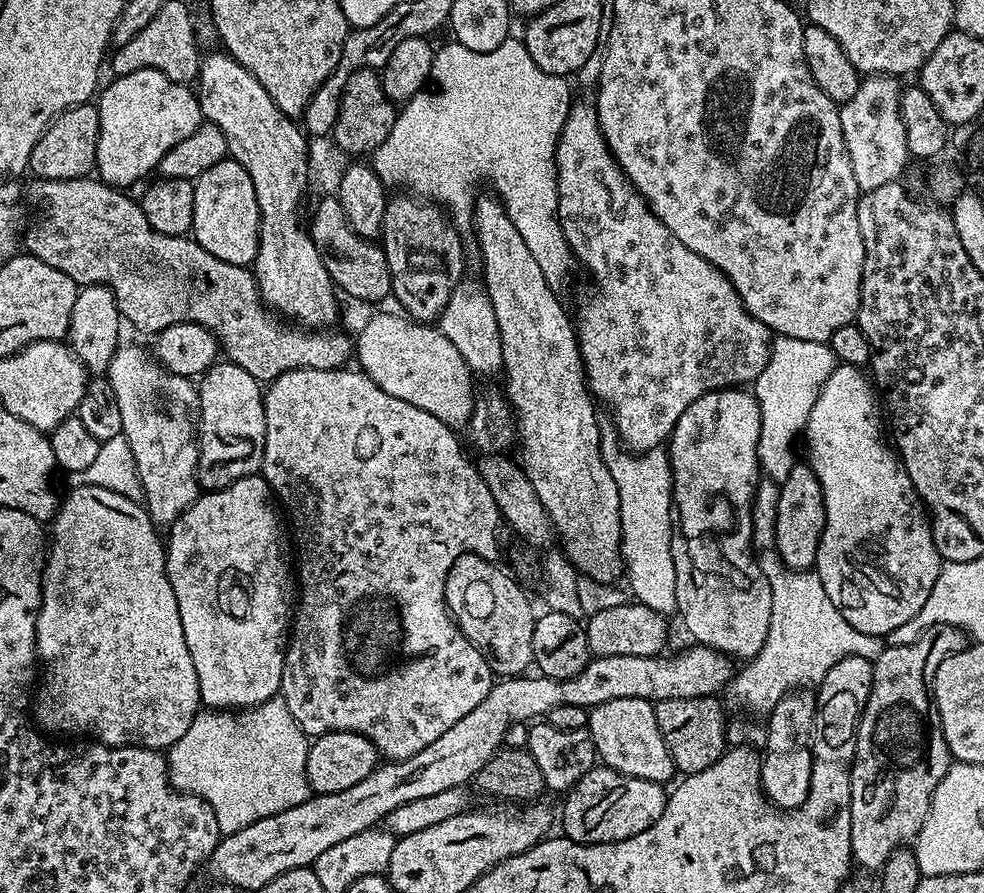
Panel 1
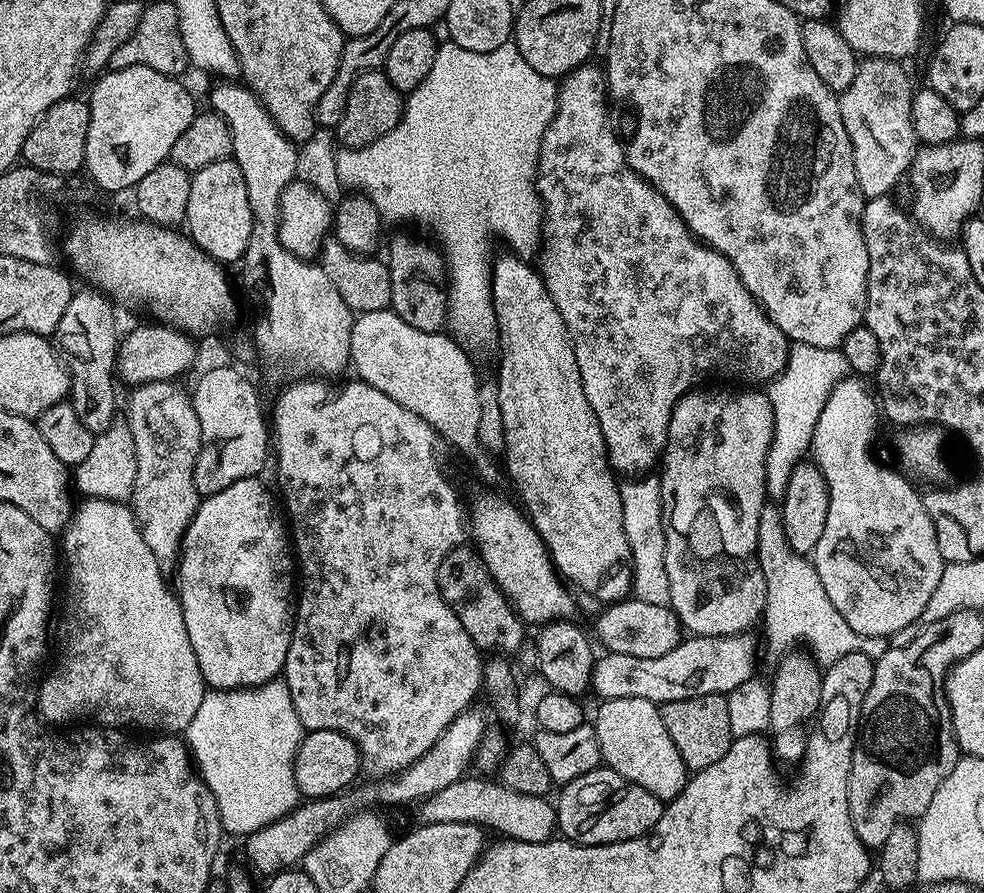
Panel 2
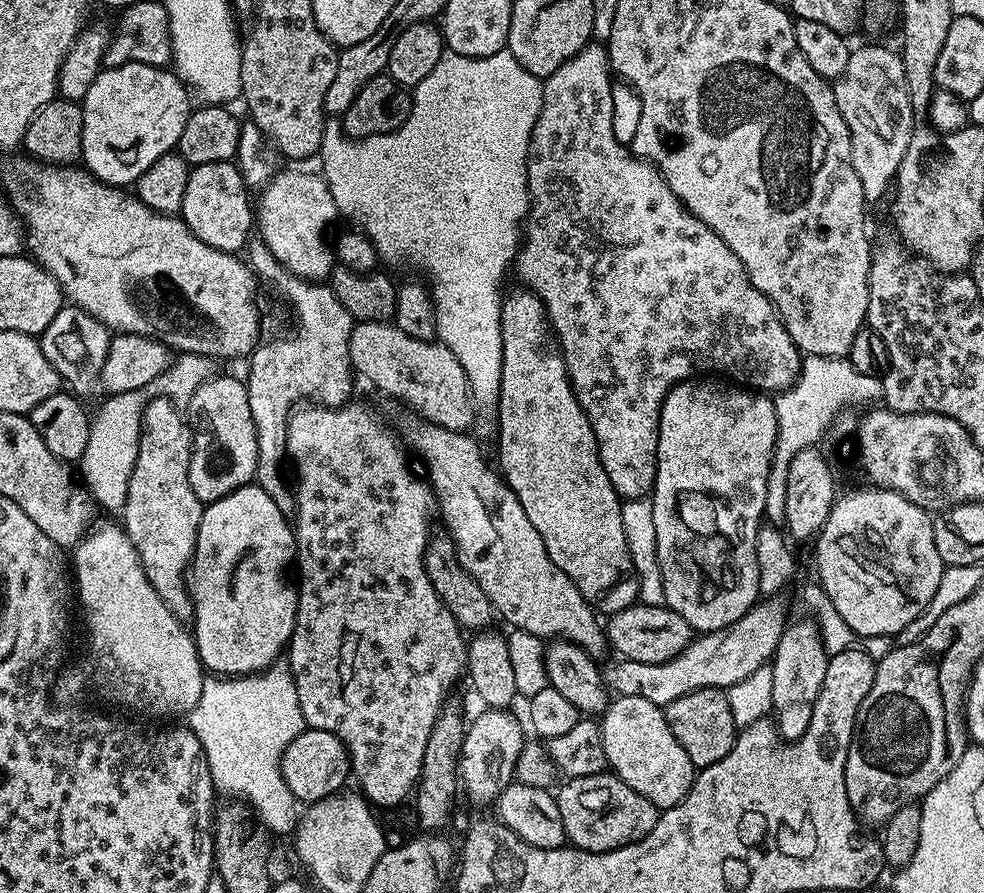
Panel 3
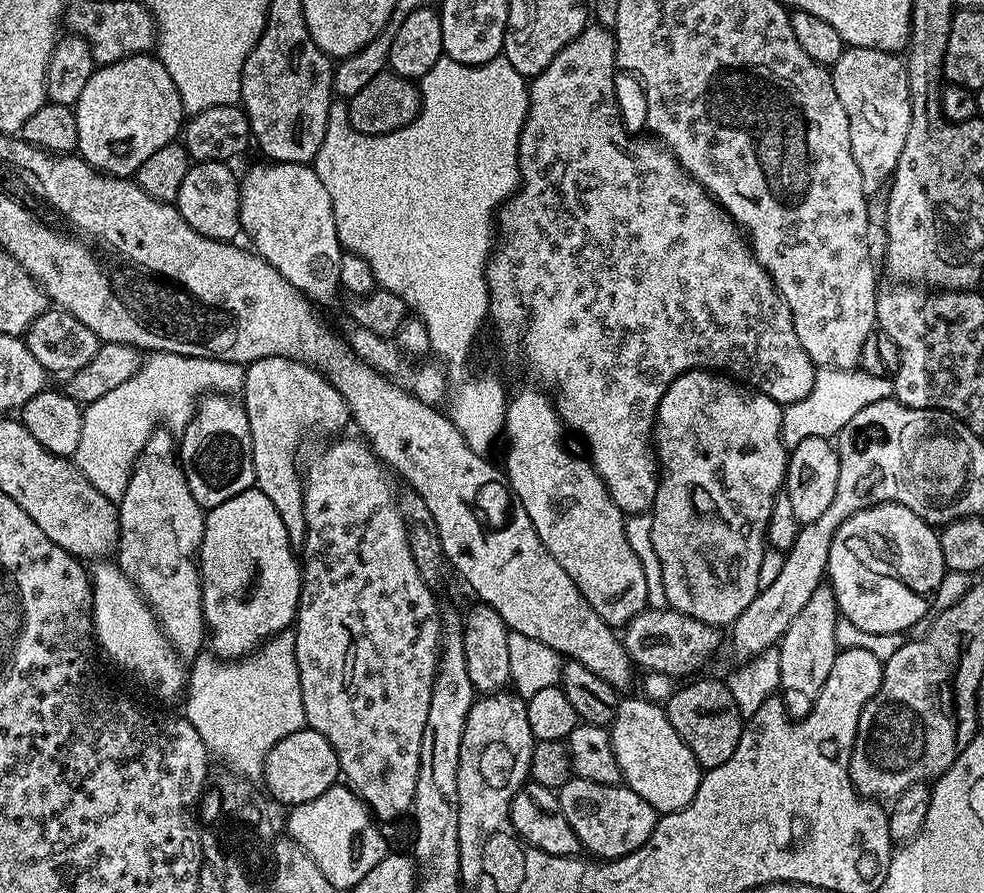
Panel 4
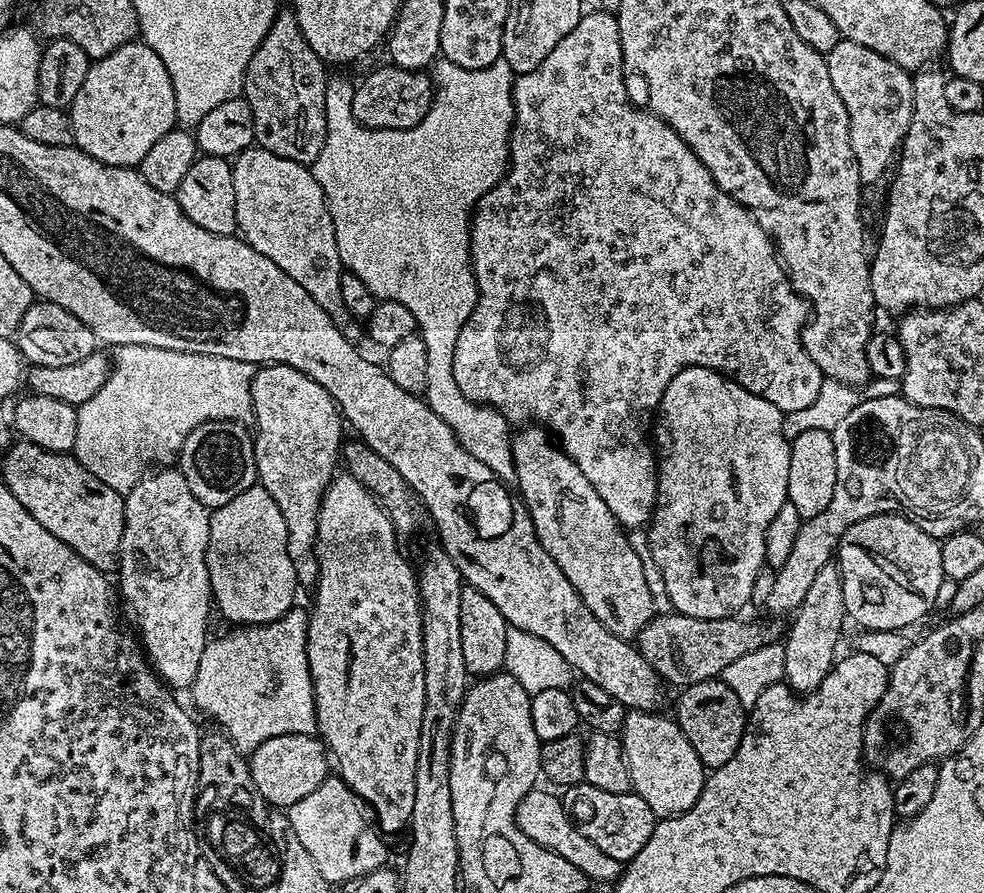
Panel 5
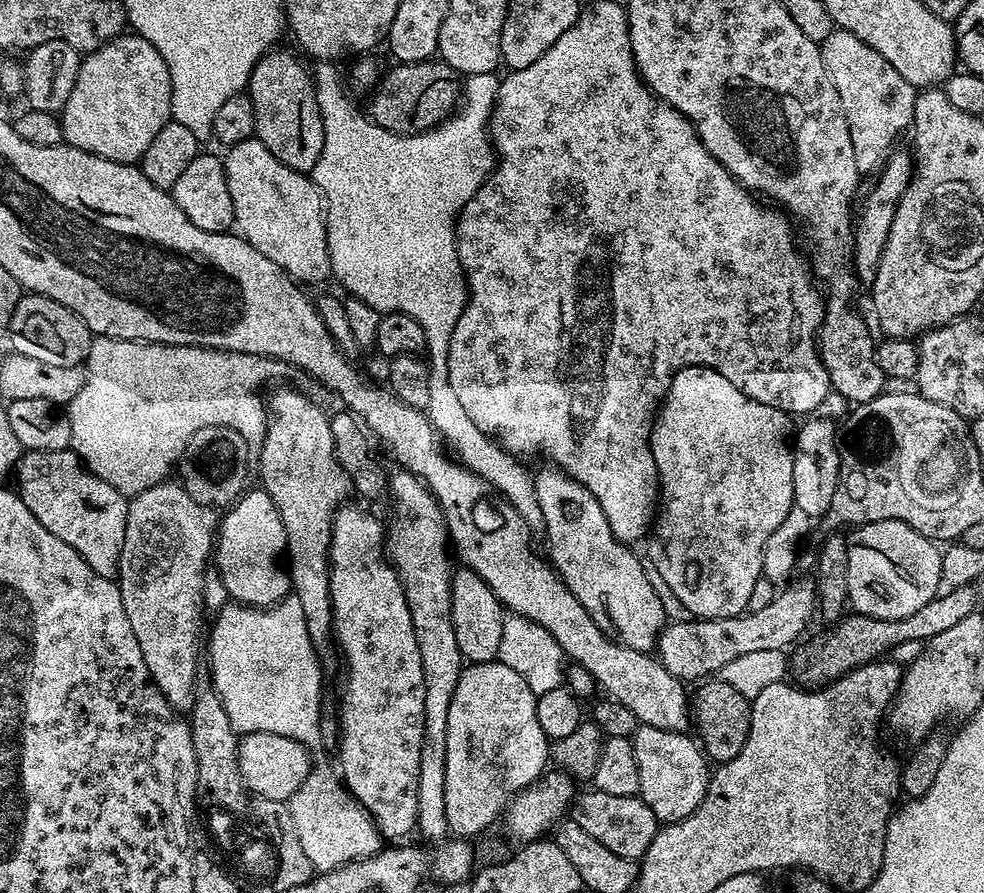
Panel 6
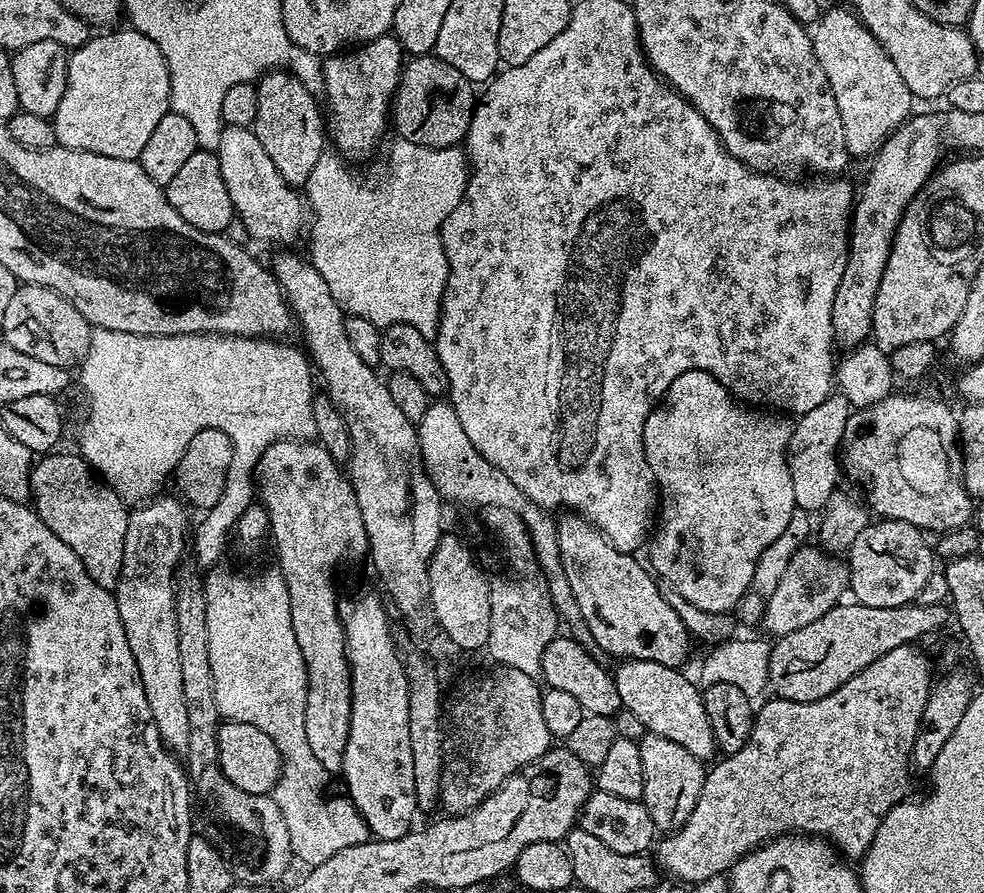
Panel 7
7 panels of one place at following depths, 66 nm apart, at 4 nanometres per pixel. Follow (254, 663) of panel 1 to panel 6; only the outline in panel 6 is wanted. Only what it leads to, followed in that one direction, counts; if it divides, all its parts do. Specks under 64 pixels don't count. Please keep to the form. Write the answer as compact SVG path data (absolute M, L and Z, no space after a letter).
M263 490L245 491L221 516L224 517L221 520L219 517L218 531L214 536L214 568L216 564L225 590L232 595L229 597L235 603L254 608L272 607L273 604L289 595L290 581L287 571L282 567L282 557L286 552L286 534L270 494Z

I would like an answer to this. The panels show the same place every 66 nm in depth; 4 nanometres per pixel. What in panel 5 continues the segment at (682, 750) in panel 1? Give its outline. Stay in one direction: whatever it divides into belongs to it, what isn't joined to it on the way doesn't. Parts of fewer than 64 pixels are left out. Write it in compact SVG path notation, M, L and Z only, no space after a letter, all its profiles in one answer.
M713 678L679 689L678 695L674 719L682 734L686 734L686 742L694 746L694 754L698 754L705 769L726 766L742 742L746 723L746 709L734 690L721 678Z

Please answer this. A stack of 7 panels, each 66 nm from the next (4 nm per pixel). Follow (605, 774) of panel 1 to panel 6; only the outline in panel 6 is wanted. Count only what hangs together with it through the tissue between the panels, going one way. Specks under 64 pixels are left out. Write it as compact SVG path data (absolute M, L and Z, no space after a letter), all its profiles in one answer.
M587 790L575 797L570 808L570 818L590 834L590 838L598 838L606 850L614 850L622 858L639 861L646 854L650 842L654 842L658 831L658 821L654 810L646 806L639 796L619 796L618 794L602 794L595 790Z

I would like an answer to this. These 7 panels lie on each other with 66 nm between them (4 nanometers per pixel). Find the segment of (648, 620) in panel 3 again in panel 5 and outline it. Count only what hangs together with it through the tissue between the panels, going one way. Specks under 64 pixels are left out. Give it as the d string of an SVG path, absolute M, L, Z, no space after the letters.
M673 610L653 616L634 643L661 681L668 683L669 680L677 689L682 689L694 682L719 677L730 662L781 639L782 628L776 624L736 619L740 618L735 615L717 620L690 618Z

